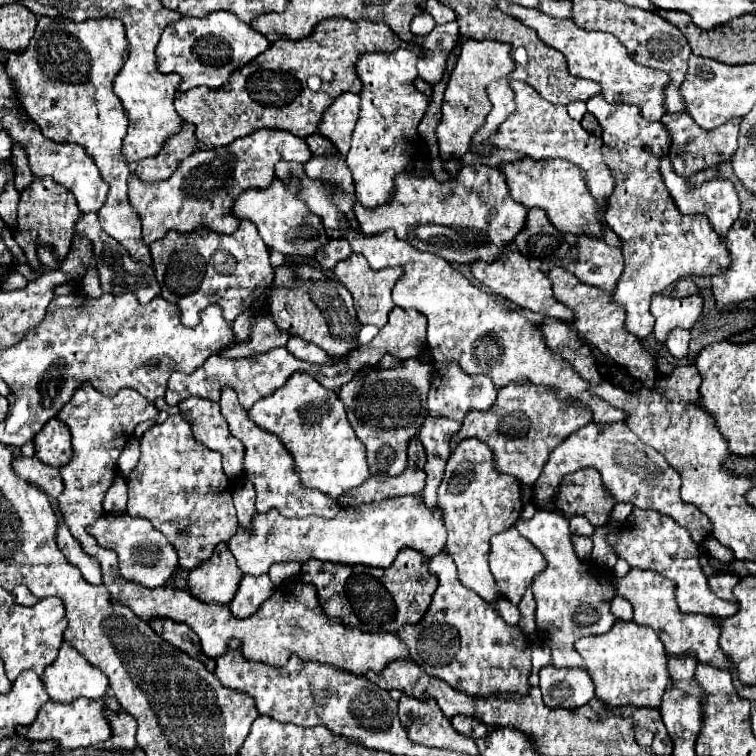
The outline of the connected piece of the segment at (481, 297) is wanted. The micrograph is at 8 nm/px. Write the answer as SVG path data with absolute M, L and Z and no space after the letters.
M334 153L334 157L312 157L304 171L306 177L322 181L324 189L334 191L334 201L338 209L346 215L350 225L346 229L328 231L330 239L348 239L354 253L362 253L370 267L392 267L402 265L404 275L396 283L392 291L392 301L402 309L414 309L418 313L424 313L428 319L428 347L432 365L436 369L442 369L450 361L458 361L460 367L470 375L488 375L492 377L494 385L504 387L512 381L532 381L542 385L554 385L558 389L560 399L576 399L582 405L592 409L594 423L608 425L610 421L624 421L626 413L610 403L606 403L602 397L590 393L590 383L582 379L566 359L552 353L544 339L540 327L536 323L530 323L526 317L522 317L516 309L506 307L500 299L492 297L490 293L478 289L472 285L460 271L456 271L448 261L434 253L424 253L414 247L410 247L406 241L398 239L392 231L384 231L378 235L364 235L358 229L356 217L354 217L354 179L346 165L346 159L340 153Z

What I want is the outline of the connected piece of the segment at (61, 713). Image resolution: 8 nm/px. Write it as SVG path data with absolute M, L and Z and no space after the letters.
M110 695L98 697L98 701L88 701L86 697L78 697L78 701L72 701L70 705L62 703L46 703L36 721L28 727L18 727L18 735L32 739L32 741L46 741L46 739L56 739L60 743L60 749L78 749L78 747L88 747L96 745L100 741L106 741L112 737L112 727L104 711L122 711L118 701L114 701Z

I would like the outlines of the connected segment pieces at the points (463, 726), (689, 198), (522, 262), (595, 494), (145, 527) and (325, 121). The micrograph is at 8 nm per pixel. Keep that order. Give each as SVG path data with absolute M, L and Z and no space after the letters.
M456 715L452 719L452 725L458 733L462 733L466 737L472 737L472 739L486 737L486 733L488 733L488 727L482 725L482 721L478 721L474 717L466 717L466 715Z
M728 179L706 181L700 187L676 187L672 189L672 197L676 199L676 205L682 213L708 215L714 231L720 237L726 237L740 213L738 193Z
M504 249L504 253L494 263L476 261L470 267L472 267L472 275L480 283L484 283L494 295L500 295L500 297L508 299L510 303L514 303L518 307L524 307L524 309L530 309L534 313L560 319L564 323L574 321L574 311L554 297L552 281L546 277L546 273L540 271L540 269L532 269L528 265L528 259L522 257L522 253L518 253L518 249Z
M596 469L570 473L570 477L566 477L566 481L558 487L556 511L560 511L566 519L582 515L594 527L602 527L608 525L614 505L616 501L610 493L606 493L602 477Z
M106 515L106 517L100 517L90 529L102 547L118 553L120 573L128 581L136 581L152 589L152 587L166 585L172 579L174 569L178 567L176 549L166 541L166 537L160 531L156 531L150 525L150 521L140 517L130 517L130 515L126 515L126 519Z
M344 93L330 105L330 109L322 117L320 133L328 137L342 155L346 155L350 149L350 135L358 119L358 109L360 97L354 93Z

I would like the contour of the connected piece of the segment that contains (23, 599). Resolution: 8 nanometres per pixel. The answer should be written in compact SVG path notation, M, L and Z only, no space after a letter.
M16 587L16 589L12 591L12 597L14 597L14 601L16 601L18 605L26 605L26 607L32 607L34 603L38 603L38 599L36 599L26 587Z

